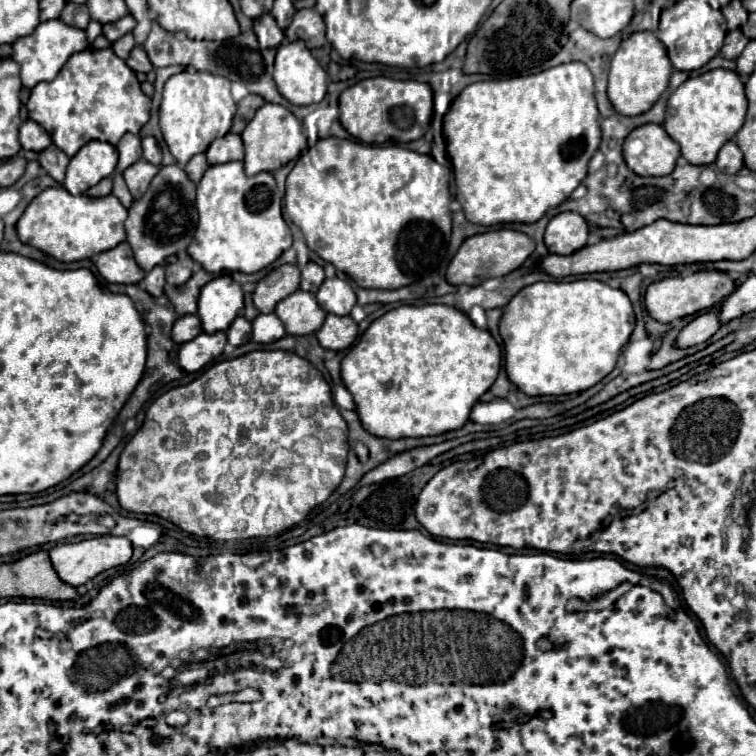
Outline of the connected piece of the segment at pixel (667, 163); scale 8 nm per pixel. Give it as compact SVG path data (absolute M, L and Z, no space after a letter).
M659 124L635 128L623 144L627 166L639 176L667 176L679 158L679 146Z

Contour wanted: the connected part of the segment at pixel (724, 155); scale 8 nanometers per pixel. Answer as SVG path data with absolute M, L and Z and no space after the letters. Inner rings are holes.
M727 142L719 150L715 164L717 164L717 168L723 174L737 174L743 168L743 154L741 154L741 150L733 142Z

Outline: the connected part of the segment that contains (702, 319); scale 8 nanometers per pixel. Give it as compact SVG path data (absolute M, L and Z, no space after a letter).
M707 312L701 314L697 318L693 318L675 338L675 346L677 348L689 348L695 344L701 344L705 340L709 340L715 332L719 330L719 320L715 312Z

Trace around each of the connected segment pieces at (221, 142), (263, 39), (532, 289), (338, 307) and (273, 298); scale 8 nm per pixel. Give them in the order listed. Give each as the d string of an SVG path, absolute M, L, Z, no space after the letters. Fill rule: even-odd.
M229 132L227 136L217 138L217 140L207 148L205 156L207 156L207 164L209 164L209 166L233 162L233 160L243 160L243 142L241 142L241 136Z
M263 14L261 18L257 18L253 22L253 30L255 30L255 36L257 36L261 48L277 48L277 46L281 46L283 38L285 38L285 34L273 22L271 14Z
M599 280L531 284L511 298L499 322L507 376L529 396L583 392L615 368L633 328L633 306L623 290Z
M341 278L325 280L317 292L317 300L325 312L337 316L347 316L351 308L357 304L357 296L353 288L349 286L349 282Z
M285 264L279 268L273 268L267 276L263 276L257 282L257 288L253 292L253 302L259 312L273 312L275 306L287 298L289 294L299 290L301 272L293 264Z

